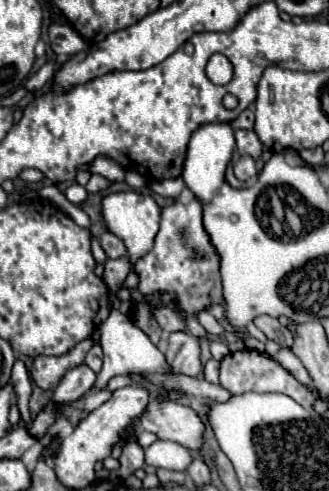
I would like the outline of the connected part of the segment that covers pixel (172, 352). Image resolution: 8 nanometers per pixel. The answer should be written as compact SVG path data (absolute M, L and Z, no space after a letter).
M172 333L168 335L166 345L166 363L174 375L198 377L202 373L200 365L200 347L198 339L190 333Z

